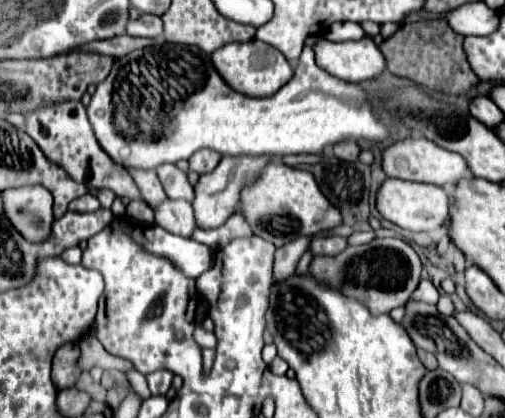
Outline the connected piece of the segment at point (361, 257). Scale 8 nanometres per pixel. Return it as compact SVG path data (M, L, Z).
M373 239L367 245L347 247L345 251L333 255L333 257L313 257L309 273L313 273L313 277L317 277L321 281L329 281L329 285L333 285L333 287L339 287L339 291L345 293L347 297L365 301L365 305L369 307L369 311L373 315L381 315L381 313L389 313L395 307L403 307L409 301L409 297L413 295L413 291L419 285L421 267L423 265L421 265L419 255L407 241L403 241L403 239Z

